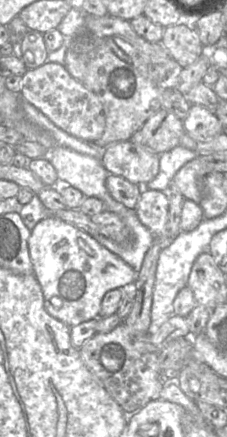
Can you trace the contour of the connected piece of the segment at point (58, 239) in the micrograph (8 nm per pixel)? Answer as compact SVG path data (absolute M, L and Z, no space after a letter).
M55 216L39 221L30 231L28 251L33 275L41 286L45 310L68 327L73 327L99 316L104 295L113 289L127 289L137 277L136 271L119 256L100 245L92 236Z

